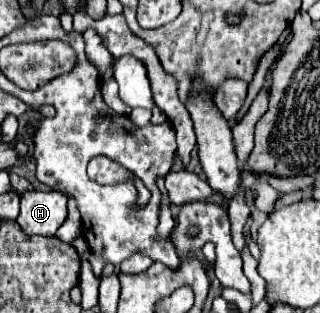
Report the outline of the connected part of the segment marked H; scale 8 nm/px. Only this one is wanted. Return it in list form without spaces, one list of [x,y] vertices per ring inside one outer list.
[[[58,190],[24,192],[16,222],[26,236],[54,236],[66,220],[66,196]]]

